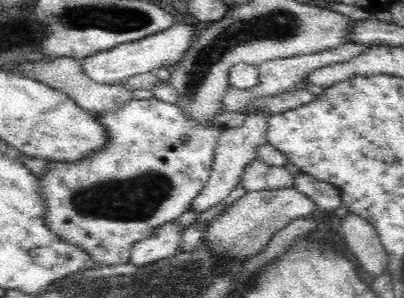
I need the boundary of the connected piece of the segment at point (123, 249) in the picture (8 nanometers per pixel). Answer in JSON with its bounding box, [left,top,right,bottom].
[39,97,222,267]

